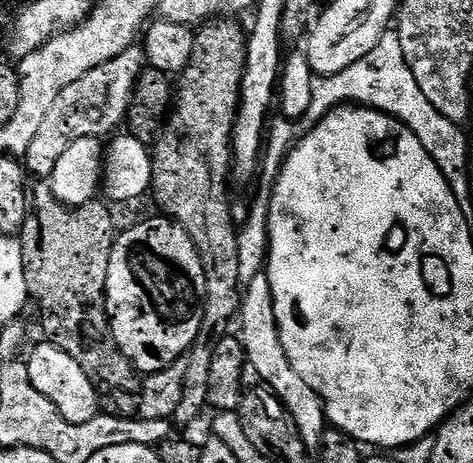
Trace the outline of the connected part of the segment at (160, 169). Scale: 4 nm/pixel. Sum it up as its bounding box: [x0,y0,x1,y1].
[151,17,248,427]

